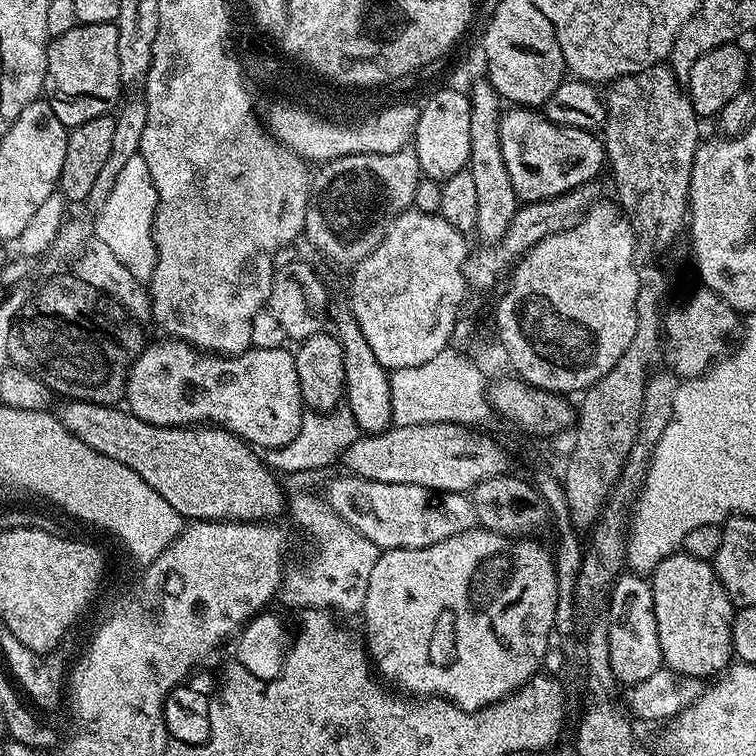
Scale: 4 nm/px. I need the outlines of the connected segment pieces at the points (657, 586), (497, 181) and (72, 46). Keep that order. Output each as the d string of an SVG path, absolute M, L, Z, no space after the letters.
M677 550L673 556L667 556L650 574L650 583L654 598L658 646L662 650L664 664L683 676L709 678L708 676L715 677L723 673L734 660L732 651L734 605L726 594L722 582L716 577L715 567L709 561L694 558L689 552Z
M487 79L473 83L468 90L471 102L470 112L470 150L471 158L468 160L468 171L474 179L474 187L477 190L478 222L476 223L477 237L481 237L483 243L499 243L505 233L511 231L512 222L518 216L520 199L514 190L508 164L502 157L500 117L502 115L501 97L498 96L491 83Z
M115 23L110 24L81 24L66 30L66 34L55 37L48 46L48 65L44 87L46 99L52 105L54 114L58 114L58 122L71 130L82 126L82 122L90 122L90 118L107 116L117 107L122 85L118 70L118 30Z

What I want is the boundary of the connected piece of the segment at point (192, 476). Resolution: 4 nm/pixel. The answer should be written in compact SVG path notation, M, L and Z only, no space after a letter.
M69 399L68 405L58 412L58 419L70 434L74 434L86 446L114 458L130 470L134 470L146 481L182 518L192 522L202 520L235 520L237 524L253 522L272 522L275 516L286 512L286 492L280 489L277 473L254 451L253 445L240 439L233 432L219 426L185 426L182 428L163 428L150 422L142 422L131 411L120 406L88 404L85 400Z

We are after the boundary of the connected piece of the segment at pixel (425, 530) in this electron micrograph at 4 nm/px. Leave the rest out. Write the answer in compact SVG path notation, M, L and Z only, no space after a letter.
M332 480L328 489L322 493L327 507L332 510L340 522L349 529L356 529L362 538L369 539L381 550L422 550L426 546L436 545L462 532L475 527L476 511L473 508L471 497L460 492L434 492L426 488L411 486L360 486L364 488L344 488L340 480Z

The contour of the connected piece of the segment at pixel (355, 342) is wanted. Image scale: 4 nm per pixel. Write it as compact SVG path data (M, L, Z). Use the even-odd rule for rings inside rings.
M351 310L335 313L334 335L339 340L342 354L345 356L345 386L343 399L346 401L346 410L354 418L354 422L360 427L361 433L376 435L393 427L392 399L390 398L389 373L374 358L374 350L366 342L362 335L362 328L354 318Z

